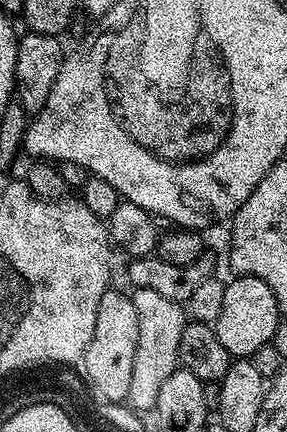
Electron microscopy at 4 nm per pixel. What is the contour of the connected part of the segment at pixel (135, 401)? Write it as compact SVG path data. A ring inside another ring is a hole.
M133 289L131 296L135 303L135 315L139 315L139 343L135 351L135 364L131 367L131 387L127 387L125 401L129 409L145 415L148 409L149 412L156 410L159 390L179 367L179 338L183 336L187 313L178 302L155 291Z

